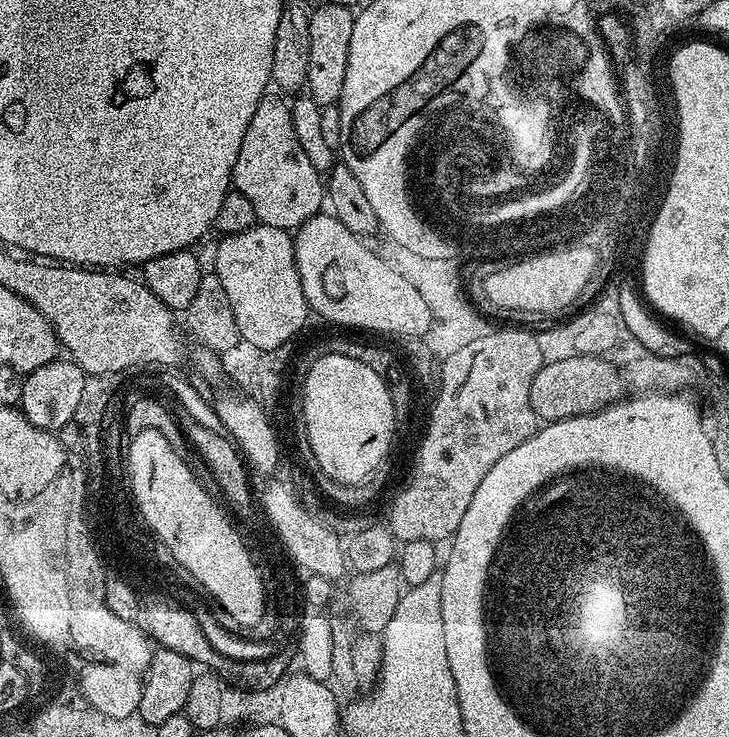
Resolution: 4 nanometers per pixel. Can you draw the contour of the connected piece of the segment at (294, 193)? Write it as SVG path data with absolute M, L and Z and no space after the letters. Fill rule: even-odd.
M265 95L264 99L258 102L254 118L250 118L250 126L246 126L246 138L242 138L242 150L238 150L238 162L234 162L232 184L235 191L250 198L250 206L254 206L254 214L259 223L295 230L310 217L317 215L323 209L320 207L325 207L326 184L322 173L310 166L310 158L306 158L306 153L298 143L298 134L294 134L291 107L287 103L283 104L279 95L272 95Z

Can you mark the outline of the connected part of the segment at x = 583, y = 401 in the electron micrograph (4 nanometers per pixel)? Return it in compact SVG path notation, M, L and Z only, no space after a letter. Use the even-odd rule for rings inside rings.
M581 354L547 361L538 374L534 374L534 382L530 382L530 406L537 421L573 420L575 416L603 412L609 404L617 403L625 395L626 388L617 365L612 365L610 360L599 354Z

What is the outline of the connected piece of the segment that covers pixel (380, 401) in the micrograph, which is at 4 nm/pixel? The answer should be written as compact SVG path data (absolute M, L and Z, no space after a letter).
M330 354L318 358L304 376L302 385L303 414L307 442L313 448L315 467L320 468L332 480L342 484L362 482L371 472L379 469L392 448L398 425L394 406L388 393L388 383L370 366L342 354Z

